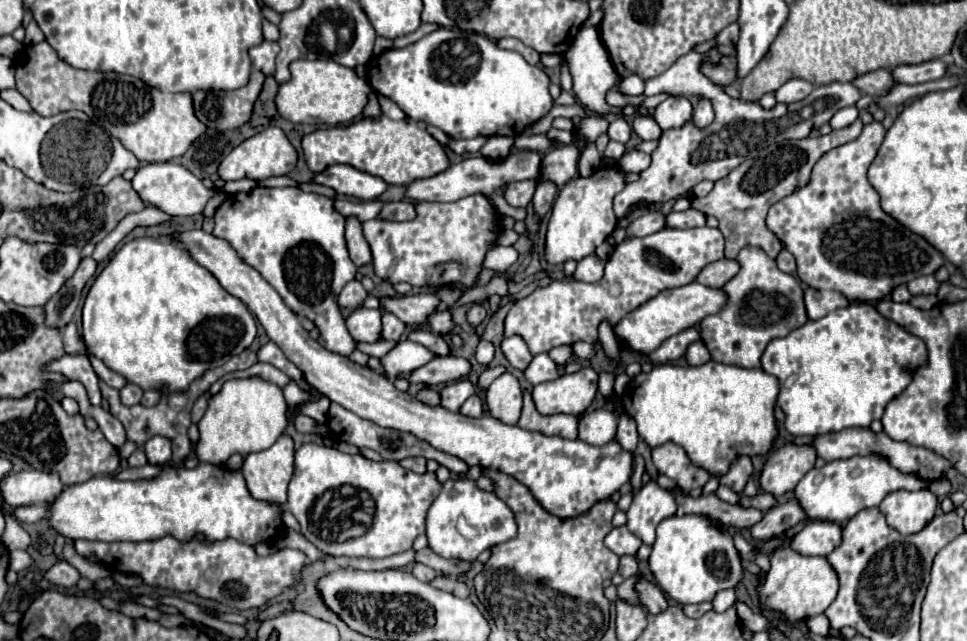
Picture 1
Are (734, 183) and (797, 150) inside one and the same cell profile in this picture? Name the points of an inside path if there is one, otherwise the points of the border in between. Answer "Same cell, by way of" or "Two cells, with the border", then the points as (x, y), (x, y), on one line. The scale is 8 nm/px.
Same cell, by way of (746, 165)

